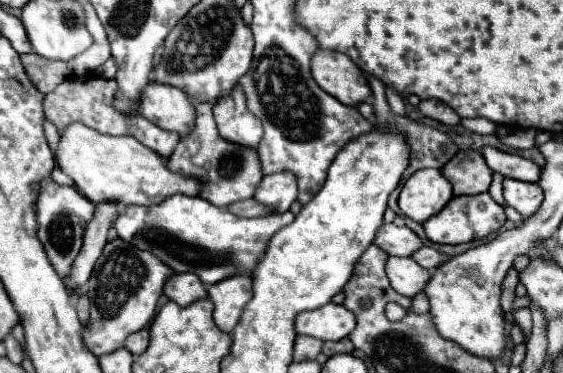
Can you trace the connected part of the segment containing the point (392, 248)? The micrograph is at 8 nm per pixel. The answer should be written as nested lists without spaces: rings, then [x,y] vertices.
[[[383,224],[375,244],[385,248],[385,252],[391,256],[413,256],[419,248],[423,248],[423,242],[413,230],[407,226],[397,228],[395,224]]]

